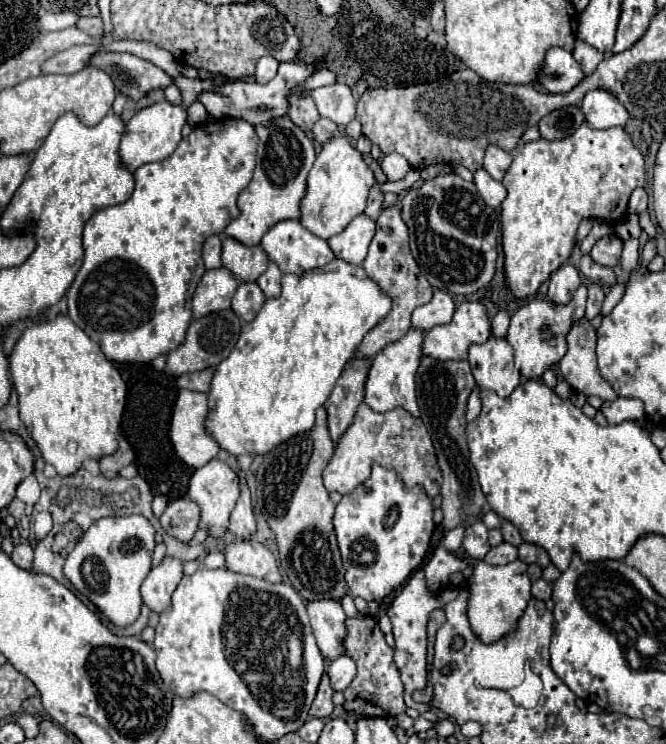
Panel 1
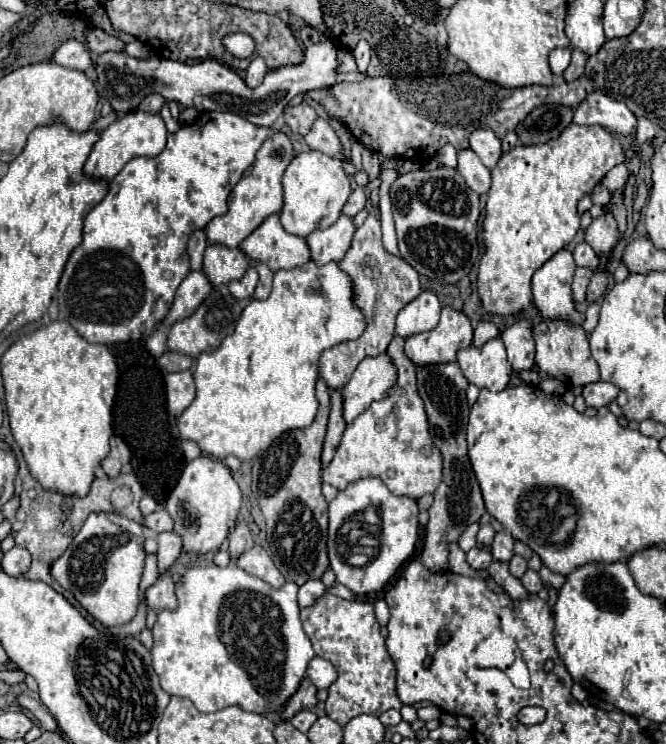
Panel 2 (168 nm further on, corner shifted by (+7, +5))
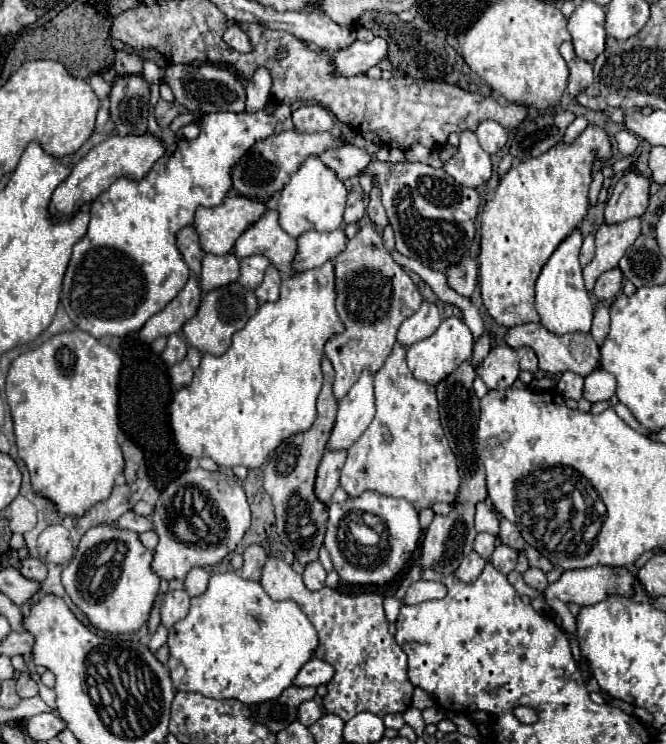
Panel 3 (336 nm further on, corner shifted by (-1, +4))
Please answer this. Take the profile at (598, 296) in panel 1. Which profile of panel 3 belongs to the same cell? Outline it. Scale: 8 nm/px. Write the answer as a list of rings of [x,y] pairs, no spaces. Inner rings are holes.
[[[618,268],[602,272],[594,286],[594,294],[600,300],[614,300],[620,294],[620,290],[622,290],[622,272]]]

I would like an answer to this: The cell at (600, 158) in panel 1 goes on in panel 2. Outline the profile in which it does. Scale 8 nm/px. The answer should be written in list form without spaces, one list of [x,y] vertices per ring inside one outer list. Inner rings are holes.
[[[568,125],[558,139],[550,139],[542,145],[516,145],[504,153],[498,165],[492,169],[492,187],[486,197],[486,219],[484,219],[484,243],[486,253],[480,259],[478,271],[478,295],[482,307],[488,313],[502,317],[518,315],[530,305],[532,299],[532,275],[538,271],[552,255],[568,247],[580,229],[576,205],[578,201],[592,193],[602,177],[616,165],[624,163],[626,155],[618,139],[600,125]]]

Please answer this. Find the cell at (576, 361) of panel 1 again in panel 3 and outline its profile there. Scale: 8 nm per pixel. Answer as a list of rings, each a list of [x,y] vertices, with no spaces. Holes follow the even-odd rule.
[[[520,324],[520,326],[512,326],[508,328],[506,336],[504,336],[504,342],[518,350],[518,348],[532,348],[536,352],[536,358],[538,358],[538,364],[544,372],[548,374],[562,374],[566,370],[570,372],[576,372],[580,376],[588,376],[598,360],[600,360],[600,348],[598,344],[594,342],[594,338],[590,334],[582,334],[582,332],[574,332],[574,334],[564,334],[564,336],[556,336],[552,332],[548,332],[542,324]]]

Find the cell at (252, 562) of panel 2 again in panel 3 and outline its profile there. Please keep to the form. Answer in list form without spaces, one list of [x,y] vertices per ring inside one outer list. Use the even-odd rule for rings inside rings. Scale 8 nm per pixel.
[[[268,558],[264,564],[260,584],[272,600],[294,600],[316,628],[318,648],[314,650],[314,656],[334,668],[334,676],[326,684],[326,712],[336,714],[346,722],[358,712],[386,716],[410,708],[414,686],[408,680],[406,652],[388,632],[380,594],[344,594],[328,586],[312,592],[304,586],[302,576],[296,574],[292,566],[276,558]]]

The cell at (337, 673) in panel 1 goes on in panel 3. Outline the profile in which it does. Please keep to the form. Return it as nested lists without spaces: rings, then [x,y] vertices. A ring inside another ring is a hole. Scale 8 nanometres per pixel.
[[[310,658],[302,668],[300,672],[296,674],[296,680],[294,680],[294,686],[322,686],[322,684],[328,684],[334,676],[334,668],[324,662],[324,660],[318,660],[318,658]]]

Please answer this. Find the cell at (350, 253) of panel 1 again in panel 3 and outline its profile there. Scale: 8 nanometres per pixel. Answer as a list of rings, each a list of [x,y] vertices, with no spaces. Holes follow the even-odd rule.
[[[344,228],[332,232],[318,232],[310,230],[296,238],[296,256],[292,260],[292,270],[304,272],[310,268],[318,268],[328,260],[334,260],[346,248]]]

